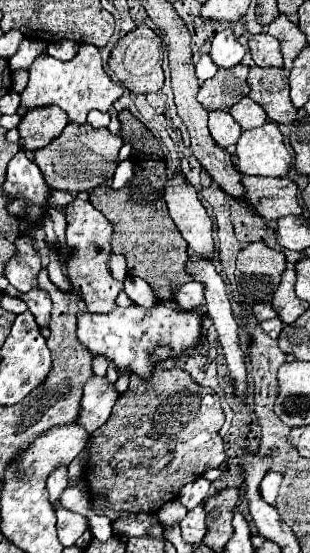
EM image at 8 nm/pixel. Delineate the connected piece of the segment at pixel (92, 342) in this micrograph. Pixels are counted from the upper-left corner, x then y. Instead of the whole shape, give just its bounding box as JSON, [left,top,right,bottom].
[76,302,202,378]

